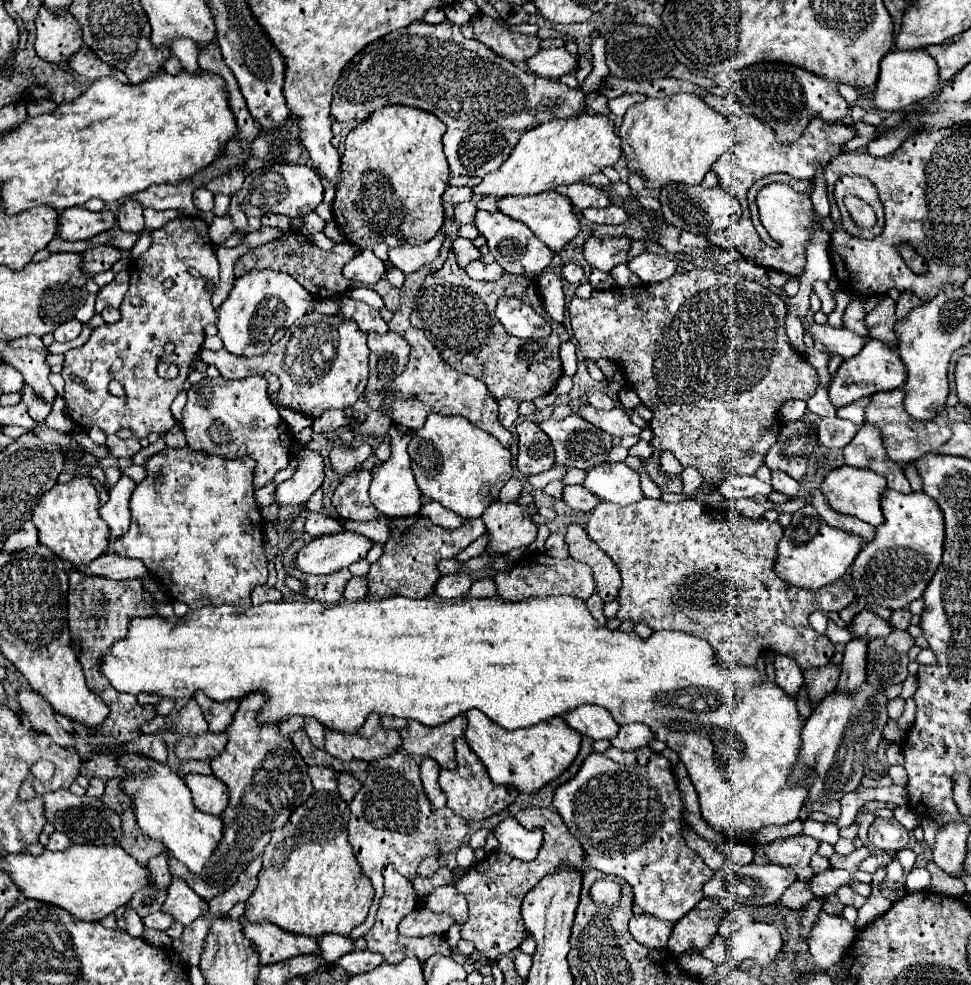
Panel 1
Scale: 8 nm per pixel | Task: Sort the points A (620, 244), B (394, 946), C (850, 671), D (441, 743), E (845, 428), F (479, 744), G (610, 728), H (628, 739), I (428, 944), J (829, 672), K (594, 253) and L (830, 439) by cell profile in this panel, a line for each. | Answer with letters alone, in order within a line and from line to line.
A K
B I
C
D
E L
F
G
H
J

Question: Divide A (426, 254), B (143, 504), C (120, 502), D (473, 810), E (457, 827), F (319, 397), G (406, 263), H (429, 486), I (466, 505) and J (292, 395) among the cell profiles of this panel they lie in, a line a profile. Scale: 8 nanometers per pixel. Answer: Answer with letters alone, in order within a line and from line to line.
A G
B
C
D
E
F J
H I

